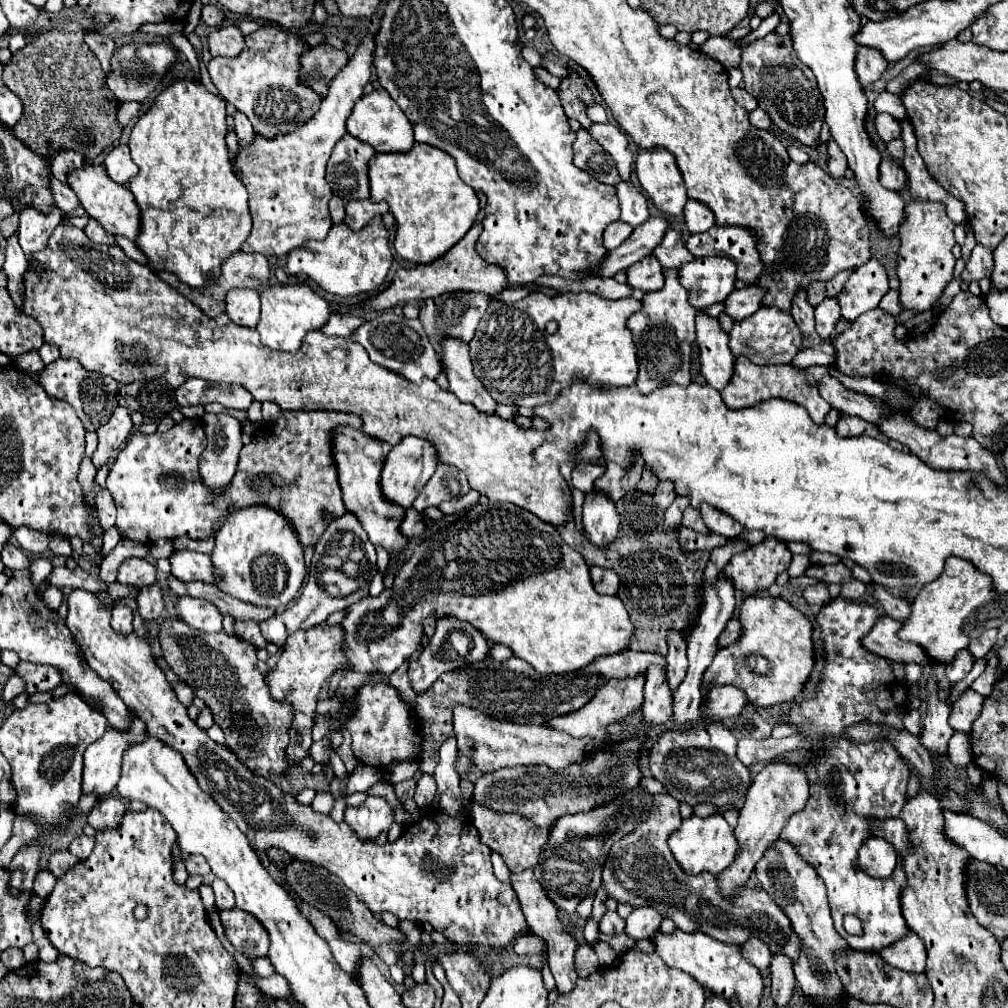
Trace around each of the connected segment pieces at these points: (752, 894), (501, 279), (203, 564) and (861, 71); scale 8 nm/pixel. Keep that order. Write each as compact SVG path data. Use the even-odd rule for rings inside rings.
M653 794L653 810L649 820L637 830L615 842L607 854L603 868L603 886L617 902L627 902L633 908L653 906L665 918L671 918L683 932L705 932L721 942L741 946L747 938L757 936L771 948L773 954L783 954L793 962L801 952L801 938L791 930L785 912L773 902L765 890L741 890L729 902L721 898L713 874L699 874L697 878L685 874L673 858L667 838L681 826L679 802L669 794Z
M481 224L473 226L465 234L465 238L461 238L461 242L457 242L457 246L453 246L453 250L449 250L449 254L443 254L443 258L437 258L437 262L397 270L391 284L383 292L379 292L375 298L367 300L363 304L363 308L365 310L387 310L397 304L401 304L401 306L417 304L427 298L437 298L439 294L445 294L445 292L483 292L487 296L501 292L503 288L507 288L507 278L501 268L487 264L483 258L477 256L475 242L477 242L479 234L481 234Z
M179 550L179 552L173 552L173 556L169 560L173 566L171 574L183 582L191 582L191 580L201 580L207 584L217 582L215 566L213 566L209 554Z
M859 46L857 50L857 76L859 76L859 82L863 86L869 86L873 82L877 82L883 74L883 70L887 68L887 62L883 58L883 54L875 48L869 48L869 46Z

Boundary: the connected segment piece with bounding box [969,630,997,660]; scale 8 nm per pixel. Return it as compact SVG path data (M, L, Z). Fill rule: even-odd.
M987 630L985 634L981 634L981 638L973 640L969 644L969 652L979 660L985 658L985 652L989 652L993 648L993 640L997 638L997 630Z

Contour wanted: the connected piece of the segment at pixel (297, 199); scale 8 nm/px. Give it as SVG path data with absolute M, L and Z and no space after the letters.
M367 36L355 56L349 60L347 68L341 70L331 86L321 108L293 132L277 134L267 140L259 132L249 146L239 148L235 156L237 178L245 184L249 192L249 210L253 218L253 228L249 238L241 244L243 252L259 252L267 258L287 256L293 248L303 246L309 240L323 240L331 230L331 218L327 202L333 192L325 180L325 166L333 152L333 146L347 134L345 122L351 108L363 94L363 86L371 78L373 68L373 46L375 40Z

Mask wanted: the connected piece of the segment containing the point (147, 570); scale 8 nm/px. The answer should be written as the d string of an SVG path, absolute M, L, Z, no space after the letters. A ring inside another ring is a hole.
M129 558L119 566L119 578L121 584L127 586L151 586L155 582L155 566L147 562L145 558Z

